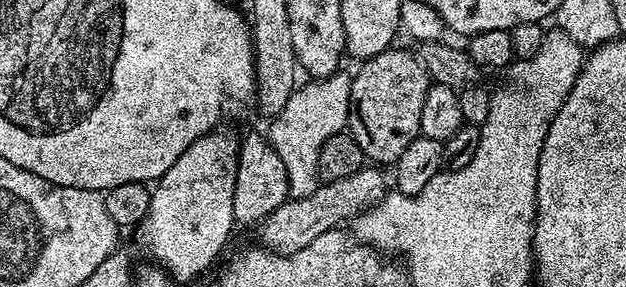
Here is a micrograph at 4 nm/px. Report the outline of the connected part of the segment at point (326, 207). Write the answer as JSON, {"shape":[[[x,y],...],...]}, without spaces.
{"shape":[[[364,167],[345,179],[320,184],[309,195],[286,200],[262,220],[262,248],[273,253],[296,253],[301,251],[301,247],[309,247],[317,235],[339,229],[342,221],[350,222],[385,196],[389,189],[389,177],[383,173],[386,172],[379,167]]]}

